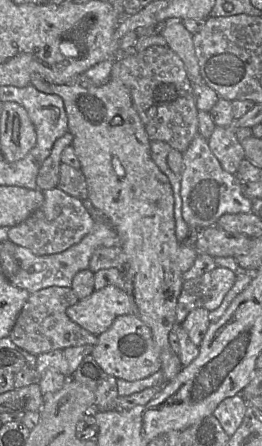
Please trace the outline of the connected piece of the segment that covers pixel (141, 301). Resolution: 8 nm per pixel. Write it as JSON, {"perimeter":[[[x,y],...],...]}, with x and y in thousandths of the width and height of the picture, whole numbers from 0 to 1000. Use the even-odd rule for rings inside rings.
{"perimeter":[[[126,164],[115,188],[153,206],[210,211],[240,222],[260,262],[260,294],[279,303],[275,327],[332,408],[344,462],[439,513],[454,531],[454,549],[473,565],[473,587],[485,592],[477,652],[504,679],[504,702],[576,738],[615,809],[626,859],[489,888],[454,888],[443,895],[443,917],[489,919],[527,908],[553,908],[698,825],[679,796],[649,778],[641,753],[672,726],[672,688],[702,632],[698,614],[733,596],[756,565],[744,554],[706,552],[672,534],[660,424],[637,395],[580,357],[576,314],[508,235],[492,202],[427,177],[393,191],[363,191],[321,166],[260,186],[214,191],[168,177],[149,164]]]}

